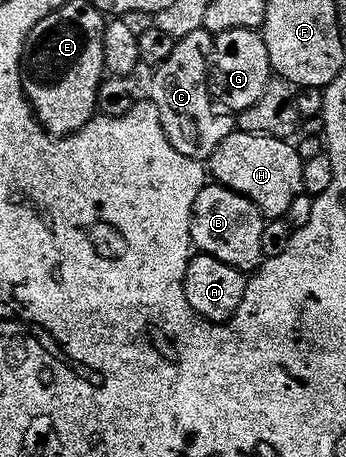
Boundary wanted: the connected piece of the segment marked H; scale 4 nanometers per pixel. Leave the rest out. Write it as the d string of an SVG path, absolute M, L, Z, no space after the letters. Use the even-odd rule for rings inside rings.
M239 130L231 132L222 142L222 146L214 150L210 161L211 179L223 188L250 198L250 202L257 204L265 217L287 217L291 204L302 192L304 160L296 153L294 145L295 143L273 136L246 134Z

